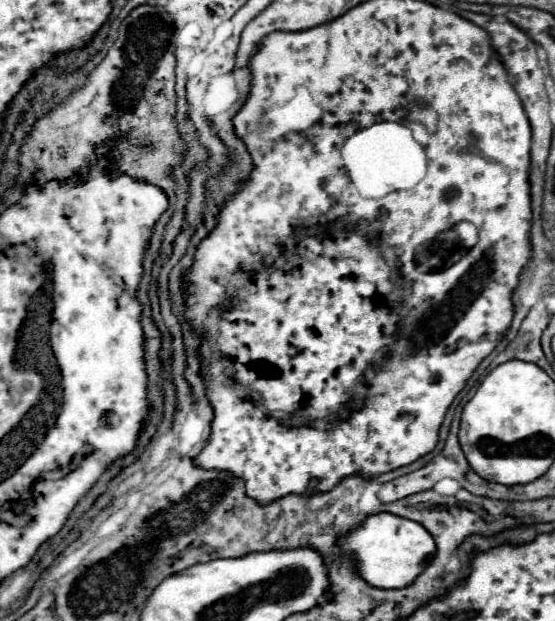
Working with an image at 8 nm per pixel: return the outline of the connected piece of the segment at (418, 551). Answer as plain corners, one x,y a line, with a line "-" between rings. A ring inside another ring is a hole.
391,513
367,517
365,523
359,525
351,537
341,539
339,545
355,553
363,579
379,589
405,589
423,573
425,559
435,555
435,539
423,525

